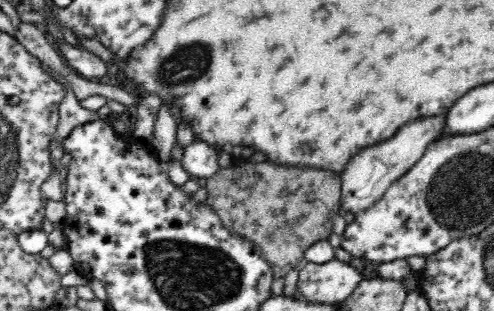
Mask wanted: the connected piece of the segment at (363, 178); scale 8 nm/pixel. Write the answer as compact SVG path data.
M446 115L415 119L413 123L401 127L393 138L358 151L341 173L341 211L351 211L356 216L380 201L390 185L421 159L429 144L442 136L445 125Z

